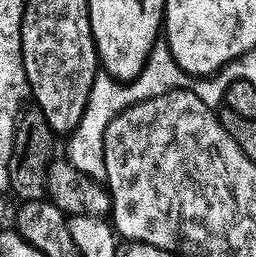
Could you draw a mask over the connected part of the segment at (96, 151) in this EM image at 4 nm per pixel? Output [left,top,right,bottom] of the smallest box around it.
[66,41,186,180]

